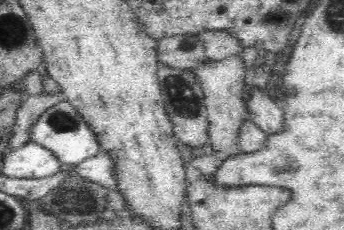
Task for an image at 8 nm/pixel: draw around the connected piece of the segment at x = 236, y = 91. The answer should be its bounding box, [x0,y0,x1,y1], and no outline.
[192,53,248,156]

